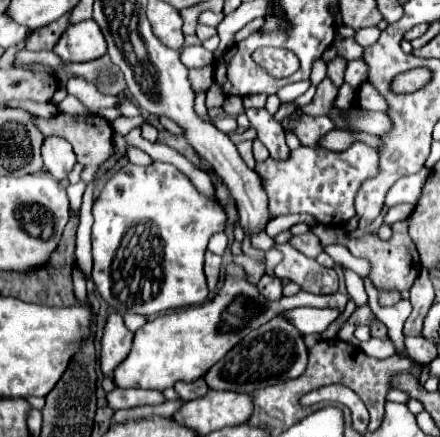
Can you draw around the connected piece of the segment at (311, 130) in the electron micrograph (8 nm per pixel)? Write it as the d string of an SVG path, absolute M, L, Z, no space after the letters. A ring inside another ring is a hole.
M302 116L300 122L296 124L296 134L298 134L302 146L318 148L320 146L320 138L326 136L334 128L336 128L336 124L328 116L316 116L316 118Z

